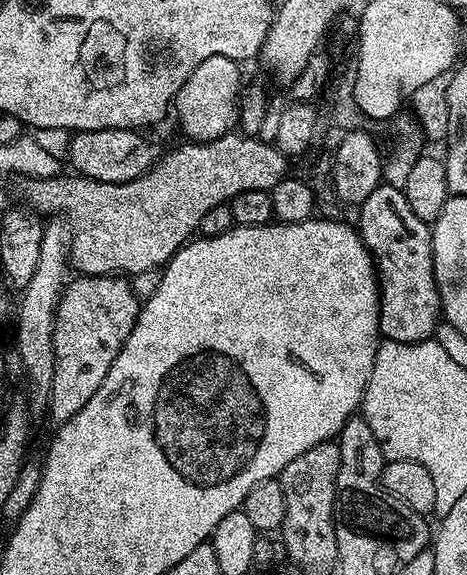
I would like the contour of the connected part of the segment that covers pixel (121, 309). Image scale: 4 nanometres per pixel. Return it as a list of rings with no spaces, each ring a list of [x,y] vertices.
[[[120,275],[77,276],[69,280],[56,304],[54,343],[54,387],[50,391],[48,413],[56,423],[69,421],[102,387],[106,371],[122,351],[140,314],[141,298],[132,289],[131,280]]]

